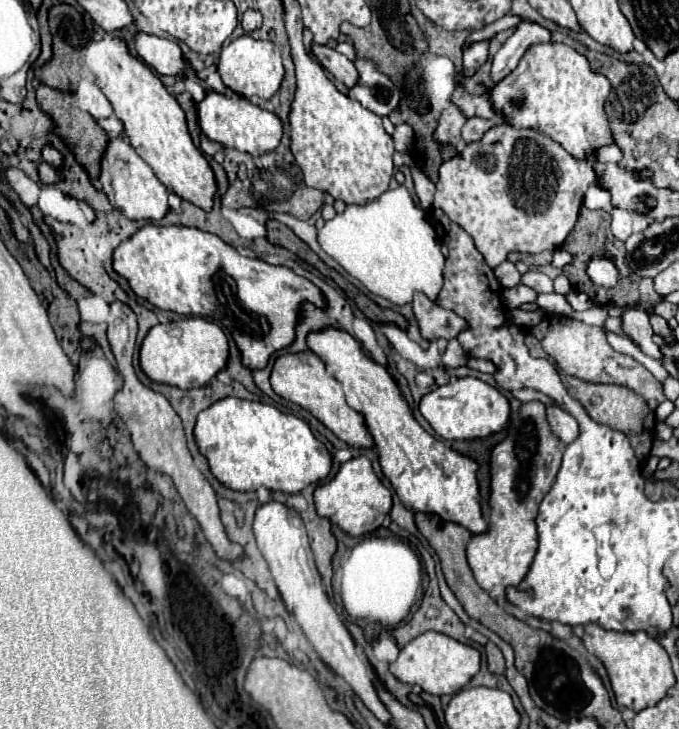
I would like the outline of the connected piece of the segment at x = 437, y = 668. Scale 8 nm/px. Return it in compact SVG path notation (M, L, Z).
M427 631L413 641L409 641L401 651L399 657L389 665L389 671L403 683L419 685L425 693L431 695L453 695L463 689L469 679L479 671L481 655L477 649L463 645L447 635Z

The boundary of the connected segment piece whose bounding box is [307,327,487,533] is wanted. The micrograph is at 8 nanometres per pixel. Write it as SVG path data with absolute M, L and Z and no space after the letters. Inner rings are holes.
M333 327L329 331L313 331L313 335L307 335L307 347L319 355L325 369L341 383L347 405L365 417L383 475L395 487L401 503L413 513L437 513L441 519L459 523L471 533L483 533L487 521L481 515L477 463L431 437L413 419L393 377L383 365L365 355L361 343L351 333L333 331Z

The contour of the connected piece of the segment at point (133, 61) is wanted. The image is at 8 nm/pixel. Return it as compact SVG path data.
M103 33L101 39L91 41L85 53L85 63L113 105L115 117L123 121L129 143L137 155L155 171L157 179L181 199L191 201L203 211L211 211L213 195L217 189L213 171L191 141L183 109L153 73L153 69L141 59L133 57L129 53L127 41L117 33Z

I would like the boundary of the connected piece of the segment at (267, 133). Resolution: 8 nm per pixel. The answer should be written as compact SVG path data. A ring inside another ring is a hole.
M209 91L203 101L195 103L195 109L201 133L211 141L221 143L225 149L237 149L251 155L261 155L273 151L281 141L283 125L279 117L267 109L261 109L259 105L253 105L249 99L241 95Z

